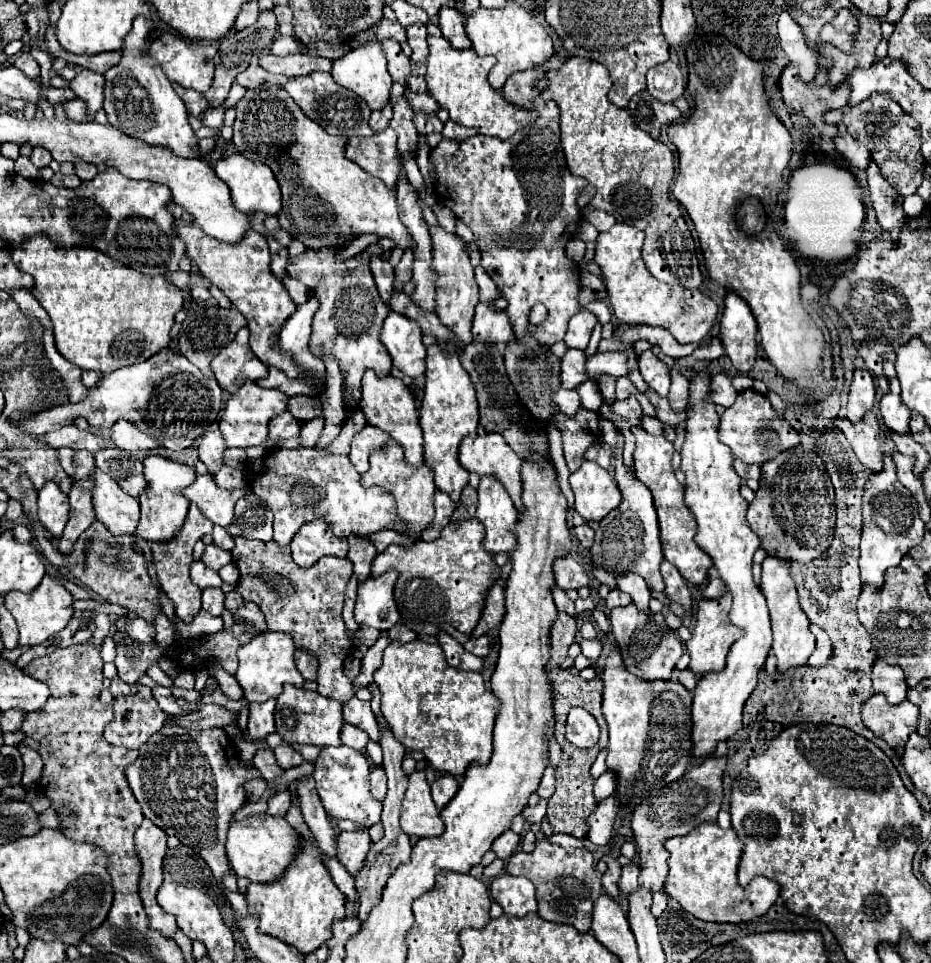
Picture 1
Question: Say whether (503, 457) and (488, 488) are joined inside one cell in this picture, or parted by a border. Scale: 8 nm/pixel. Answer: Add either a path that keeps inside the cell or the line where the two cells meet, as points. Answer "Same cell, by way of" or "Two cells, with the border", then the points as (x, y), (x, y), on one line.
Two cells, with the border (481, 477), (492, 476), (498, 479), (509, 494), (509, 497), (513, 500), (513, 505), (518, 514)

